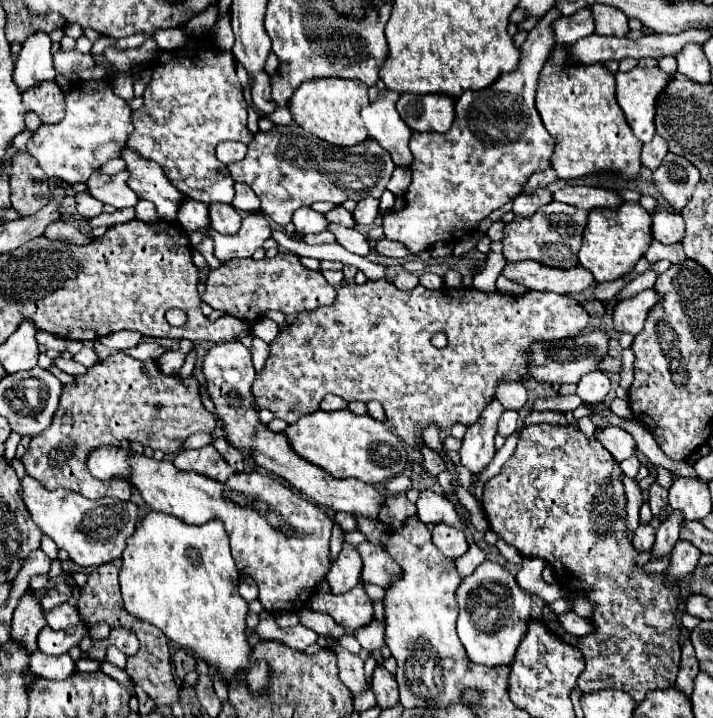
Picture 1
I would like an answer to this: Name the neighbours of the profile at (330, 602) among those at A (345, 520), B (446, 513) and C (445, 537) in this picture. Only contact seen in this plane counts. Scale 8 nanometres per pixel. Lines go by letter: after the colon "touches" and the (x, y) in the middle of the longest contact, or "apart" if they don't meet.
A: apart
B: apart
C: apart

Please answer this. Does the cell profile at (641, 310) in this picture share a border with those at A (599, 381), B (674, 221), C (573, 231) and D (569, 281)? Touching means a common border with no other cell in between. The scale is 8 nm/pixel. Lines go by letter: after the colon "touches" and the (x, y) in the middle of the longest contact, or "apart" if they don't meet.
A: apart
B: apart
C: apart
D: apart

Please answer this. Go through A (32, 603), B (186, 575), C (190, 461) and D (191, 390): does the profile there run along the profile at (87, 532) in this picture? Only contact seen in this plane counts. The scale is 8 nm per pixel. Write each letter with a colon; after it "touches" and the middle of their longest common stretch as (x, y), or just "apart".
A: apart
B: touches (129, 538)
C: apart
D: touches (74, 491)

